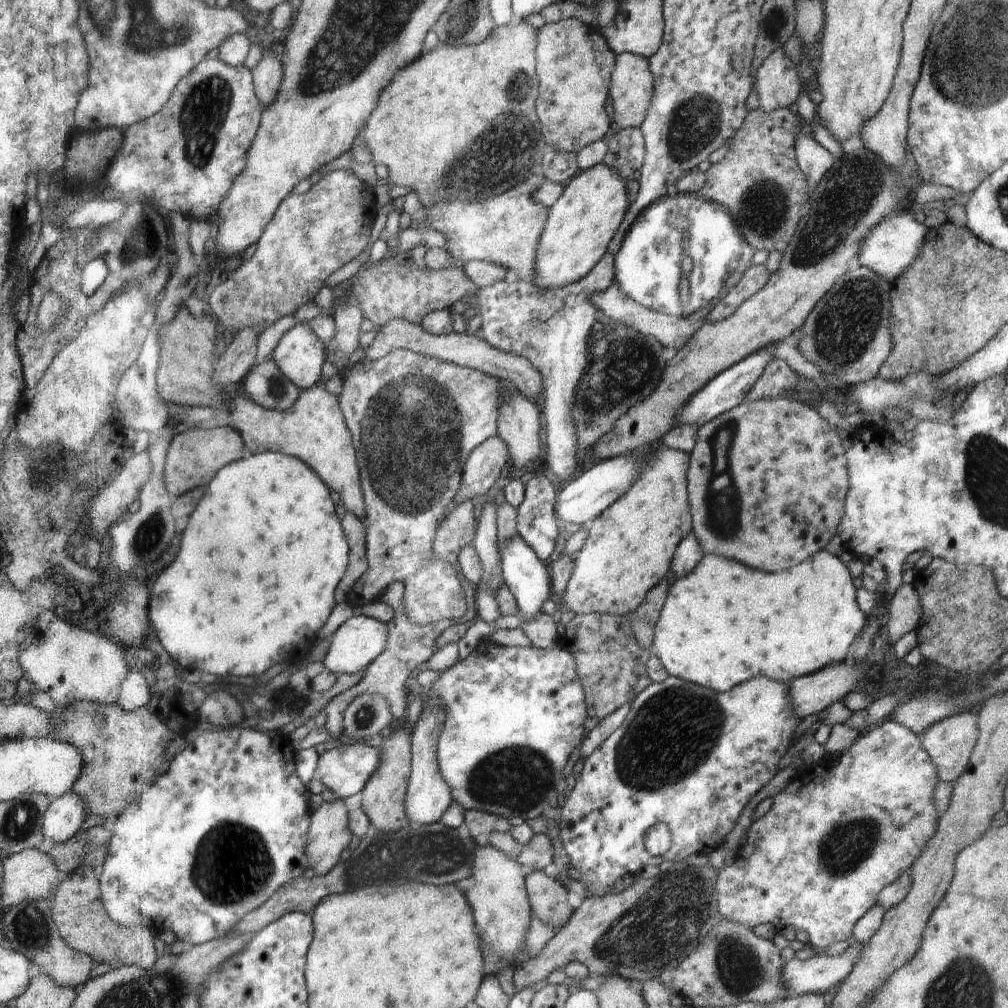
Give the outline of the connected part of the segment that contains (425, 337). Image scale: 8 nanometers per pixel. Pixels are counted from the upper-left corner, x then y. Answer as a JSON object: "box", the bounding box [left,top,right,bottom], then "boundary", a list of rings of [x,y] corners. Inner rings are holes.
{"box":[366,318,543,403],"boundary":[[[391,318],[391,321],[380,325],[375,331],[376,335],[372,343],[366,349],[366,357],[370,360],[382,358],[390,354],[394,349],[411,350],[412,352],[427,357],[434,357],[461,367],[470,367],[484,374],[499,378],[501,381],[511,382],[527,399],[537,403],[541,400],[543,380],[539,370],[526,357],[494,348],[480,335],[469,335],[465,332],[435,335],[424,330],[421,323],[416,324],[405,318]]]}

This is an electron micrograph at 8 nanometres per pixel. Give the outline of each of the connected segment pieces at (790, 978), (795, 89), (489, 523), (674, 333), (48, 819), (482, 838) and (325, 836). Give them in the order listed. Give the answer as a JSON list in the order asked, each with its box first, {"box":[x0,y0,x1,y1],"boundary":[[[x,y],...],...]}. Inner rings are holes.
[{"box":[783,942,864,994],"boundary":[[[850,942],[847,951],[838,957],[817,954],[807,961],[794,958],[783,964],[783,982],[792,994],[819,994],[840,984],[850,974],[859,950],[864,946]]]},{"box":[754,48,803,111],"boundary":[[[783,48],[772,52],[754,72],[754,87],[758,91],[760,107],[767,111],[789,107],[803,91],[802,82],[799,80],[798,66],[790,57],[786,57]]]},{"box":[472,502,502,594],"boundary":[[[486,502],[472,542],[483,566],[483,575],[480,583],[484,583],[495,594],[502,584],[501,558],[497,549],[498,509],[499,506],[496,503]]]},{"box":[589,280,712,350],"boundary":[[[616,280],[604,290],[591,294],[589,298],[591,303],[600,311],[609,316],[616,322],[624,322],[629,330],[636,330],[639,333],[656,338],[663,346],[674,347],[677,350],[685,345],[685,342],[706,322],[707,314],[711,311],[712,306],[703,306],[694,312],[684,316],[677,317],[667,313],[652,310],[642,306],[622,294],[622,289]]]},{"box":[43,794,87,843],"boundary":[[[63,794],[54,801],[43,820],[43,834],[54,843],[63,843],[80,831],[87,816],[86,806],[79,795]]]},{"box":[463,809,513,845],"boundary":[[[474,809],[465,810],[464,820],[465,828],[463,831],[470,834],[478,845],[487,842],[492,833],[510,833],[513,827],[513,822],[507,818]]]},{"box":[304,799,353,877],"boundary":[[[343,799],[323,801],[312,812],[307,840],[309,869],[304,877],[326,874],[350,844],[353,835],[349,827],[350,811]]]}]

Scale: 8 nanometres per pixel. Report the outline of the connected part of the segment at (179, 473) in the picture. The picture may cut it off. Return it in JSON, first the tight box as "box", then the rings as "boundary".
{"box":[163,427,245,498],"boundary":[[[194,427],[174,435],[167,448],[163,468],[163,481],[168,494],[177,498],[192,488],[206,487],[220,469],[245,456],[245,452],[242,452],[245,442],[242,439],[242,435],[232,427]]]}

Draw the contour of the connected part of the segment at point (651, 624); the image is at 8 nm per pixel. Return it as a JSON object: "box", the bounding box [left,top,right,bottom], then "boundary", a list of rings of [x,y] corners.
{"box":[627,577,671,648],"boundary":[[[664,577],[646,593],[644,602],[627,616],[641,647],[651,648],[653,644],[655,626],[671,585],[670,578]]]}

